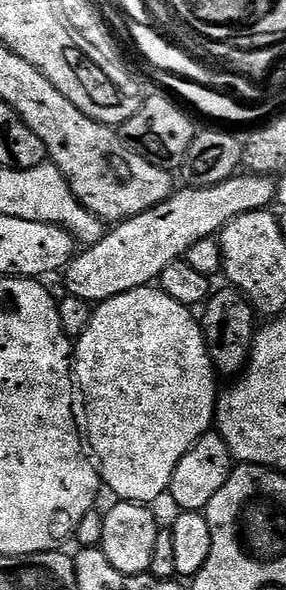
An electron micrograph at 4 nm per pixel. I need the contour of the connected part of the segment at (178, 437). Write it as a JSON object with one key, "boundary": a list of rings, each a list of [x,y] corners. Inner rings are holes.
{"boundary":[[[159,287],[126,291],[99,302],[93,308],[90,327],[75,342],[74,381],[79,396],[80,393],[84,396],[82,417],[88,420],[86,441],[98,462],[107,492],[109,489],[117,493],[120,501],[151,503],[166,493],[182,455],[213,428],[218,374],[212,367],[201,322],[192,313],[195,312],[189,306],[170,299]]]}

